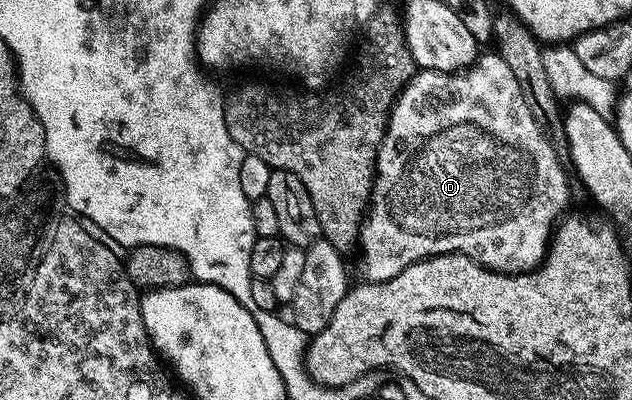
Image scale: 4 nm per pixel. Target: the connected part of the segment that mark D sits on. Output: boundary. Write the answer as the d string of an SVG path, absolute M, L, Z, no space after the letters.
M480 53L478 59L466 70L457 70L454 74L444 70L419 70L396 98L391 114L387 117L387 130L379 145L369 213L359 227L357 255L359 254L360 260L363 261L362 277L368 282L388 282L393 280L393 276L397 276L397 272L405 272L409 264L438 254L463 254L484 266L486 270L495 270L499 274L523 274L527 270L534 270L546 256L547 247L551 245L551 235L561 215L568 209L567 182L563 179L563 168L565 170L564 163L555 154L544 129L531 113L527 98L522 94L521 84L499 53Z

